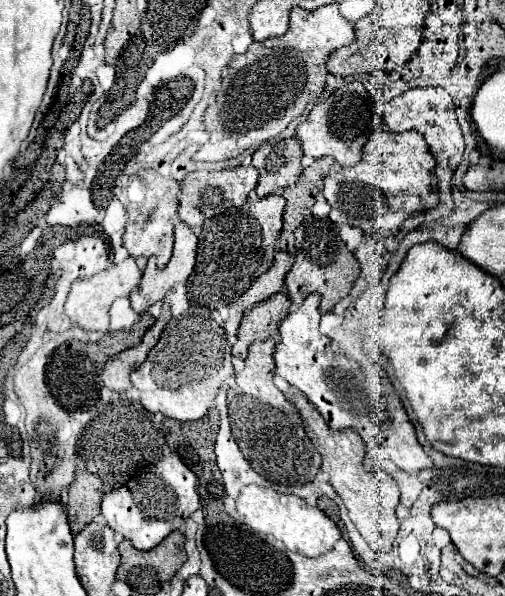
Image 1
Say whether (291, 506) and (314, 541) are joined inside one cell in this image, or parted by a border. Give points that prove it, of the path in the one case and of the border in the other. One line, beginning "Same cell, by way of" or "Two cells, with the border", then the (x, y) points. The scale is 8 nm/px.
Same cell, by way of (299, 530)

